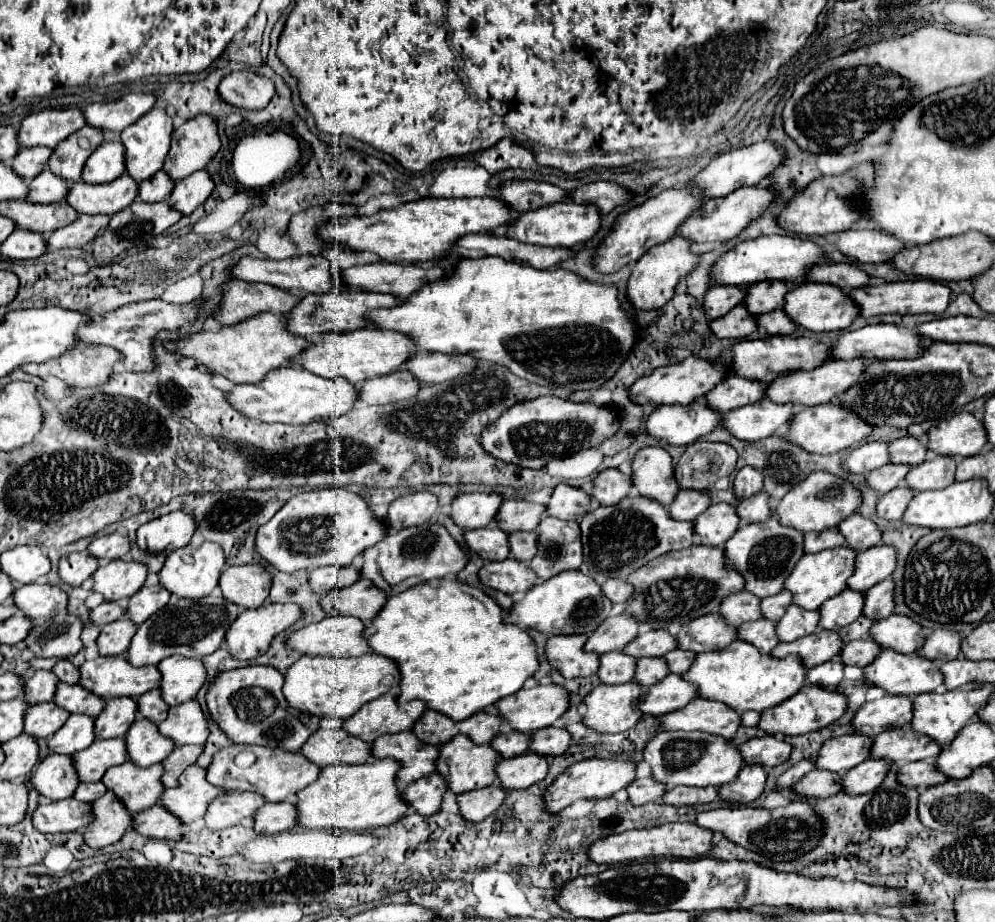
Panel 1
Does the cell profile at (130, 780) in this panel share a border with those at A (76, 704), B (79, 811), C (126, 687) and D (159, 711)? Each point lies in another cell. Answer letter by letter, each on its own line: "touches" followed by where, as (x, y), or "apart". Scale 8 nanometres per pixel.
A: apart
B: apart
C: apart
D: apart

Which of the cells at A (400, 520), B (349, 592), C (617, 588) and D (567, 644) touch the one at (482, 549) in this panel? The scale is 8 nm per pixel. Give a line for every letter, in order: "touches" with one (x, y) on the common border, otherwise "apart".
A: apart
B: apart
C: apart
D: apart

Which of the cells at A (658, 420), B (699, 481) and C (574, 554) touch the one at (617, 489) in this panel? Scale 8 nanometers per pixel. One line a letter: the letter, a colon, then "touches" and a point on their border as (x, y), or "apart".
A: apart
B: apart
C: apart

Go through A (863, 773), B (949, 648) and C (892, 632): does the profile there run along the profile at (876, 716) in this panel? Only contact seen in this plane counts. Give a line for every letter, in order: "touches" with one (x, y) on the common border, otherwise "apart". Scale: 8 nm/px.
A: apart
B: apart
C: apart

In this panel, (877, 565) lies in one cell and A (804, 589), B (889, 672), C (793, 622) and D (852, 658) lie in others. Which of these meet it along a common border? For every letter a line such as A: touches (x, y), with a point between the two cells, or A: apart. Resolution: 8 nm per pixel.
A: touches (851, 571)
B: apart
C: apart
D: apart

